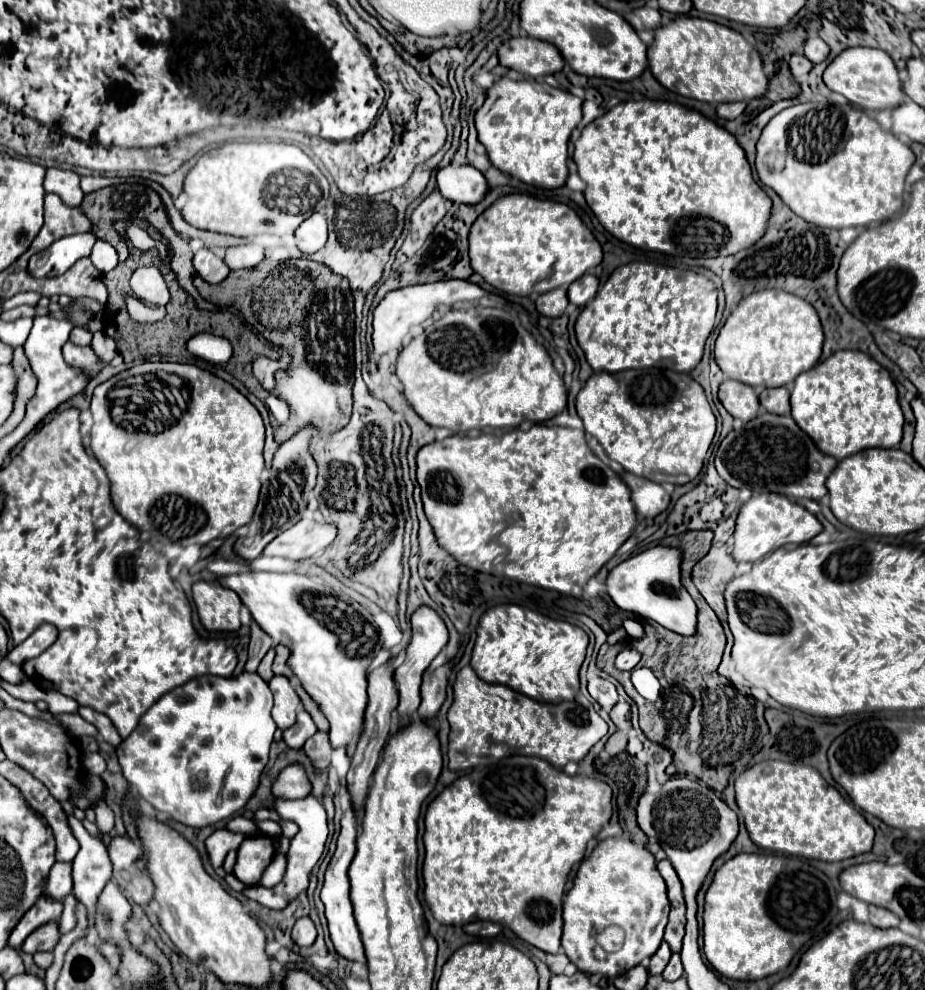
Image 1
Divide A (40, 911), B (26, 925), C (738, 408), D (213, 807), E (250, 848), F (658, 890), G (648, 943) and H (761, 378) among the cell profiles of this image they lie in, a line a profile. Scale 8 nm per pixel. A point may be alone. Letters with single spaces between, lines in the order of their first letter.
A B
C
D
E
F G
H

